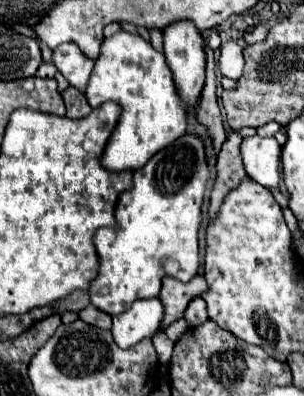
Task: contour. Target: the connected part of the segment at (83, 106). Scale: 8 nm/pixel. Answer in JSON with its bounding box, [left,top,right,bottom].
[62,87,92,119]

